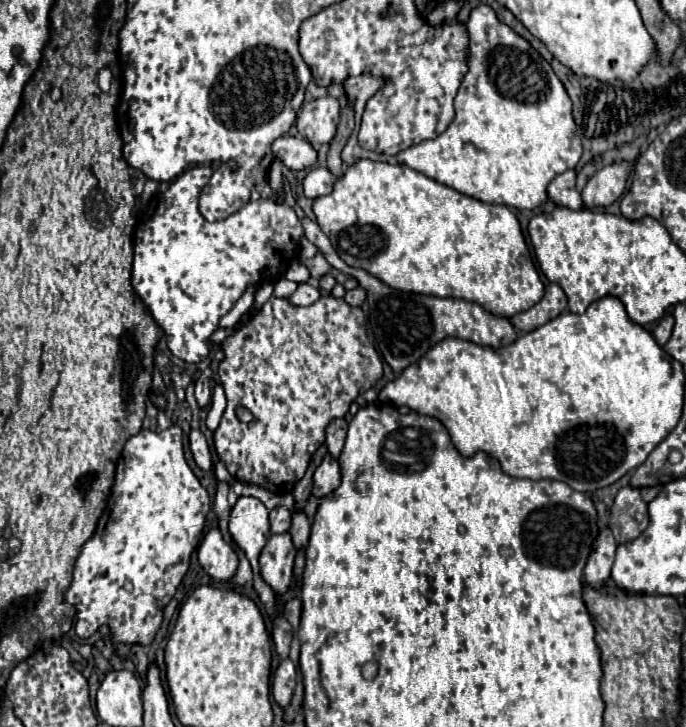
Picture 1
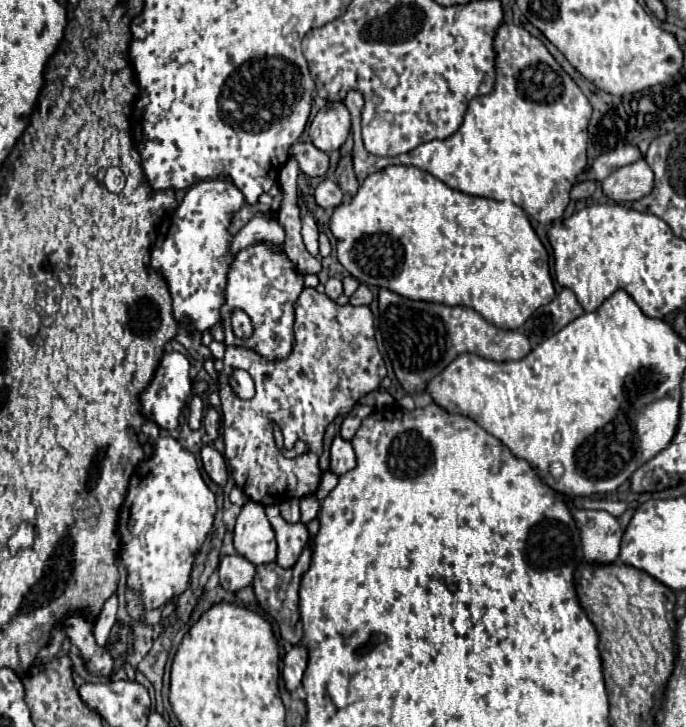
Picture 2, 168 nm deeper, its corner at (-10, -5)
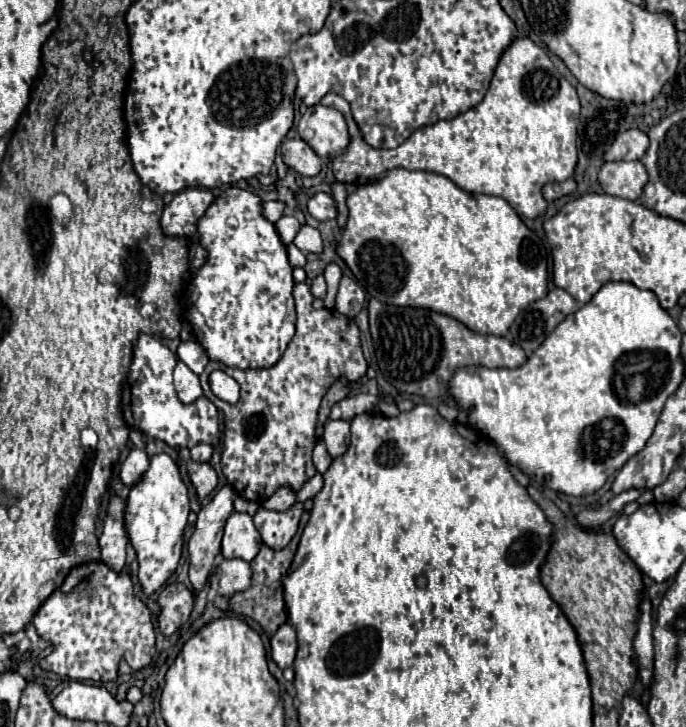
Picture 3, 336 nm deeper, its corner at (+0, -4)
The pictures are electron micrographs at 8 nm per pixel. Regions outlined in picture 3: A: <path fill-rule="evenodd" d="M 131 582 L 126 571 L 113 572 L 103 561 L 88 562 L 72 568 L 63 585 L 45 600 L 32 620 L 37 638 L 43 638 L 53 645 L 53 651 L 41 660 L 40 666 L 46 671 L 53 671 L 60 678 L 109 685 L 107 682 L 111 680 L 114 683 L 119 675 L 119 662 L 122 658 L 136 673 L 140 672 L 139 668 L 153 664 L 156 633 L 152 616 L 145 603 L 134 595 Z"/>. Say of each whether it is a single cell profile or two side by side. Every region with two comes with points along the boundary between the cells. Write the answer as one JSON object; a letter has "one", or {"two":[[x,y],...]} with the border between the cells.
{"A":"one"}

